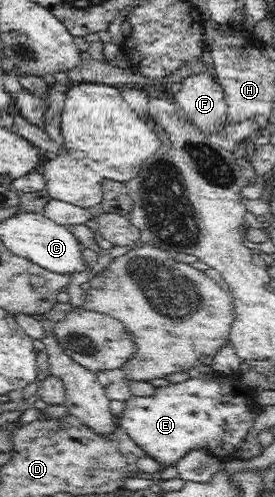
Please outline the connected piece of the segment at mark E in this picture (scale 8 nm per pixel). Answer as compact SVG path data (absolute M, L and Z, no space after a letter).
M211 372L205 375L205 378L193 378L180 383L169 383L167 386L157 387L157 391L153 395L147 397L139 397L131 395L126 400L123 412L118 419L121 422L121 427L141 450L145 450L146 455L164 466L160 469L165 469L168 466L175 466L176 463L188 451L198 447L207 447L213 456L223 460L236 458L235 454L240 447L242 441L246 441L245 437L257 415L257 410L254 409L254 399L246 399L242 394L251 389L247 384L243 383L239 374L222 375L217 372Z

